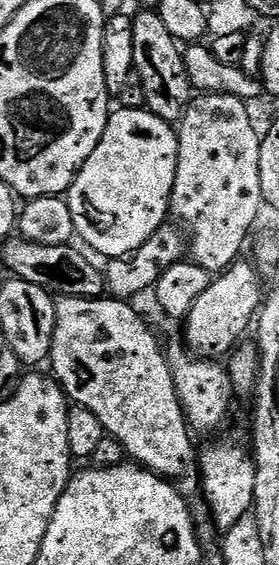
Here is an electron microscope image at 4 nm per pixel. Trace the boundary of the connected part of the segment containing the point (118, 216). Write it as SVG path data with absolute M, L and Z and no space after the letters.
M123 106L111 113L108 125L94 146L94 154L86 158L80 172L69 186L66 199L74 218L76 236L85 245L111 258L125 256L145 244L166 223L170 216L174 174L178 170L178 142L180 137L171 123L149 112L144 106Z

